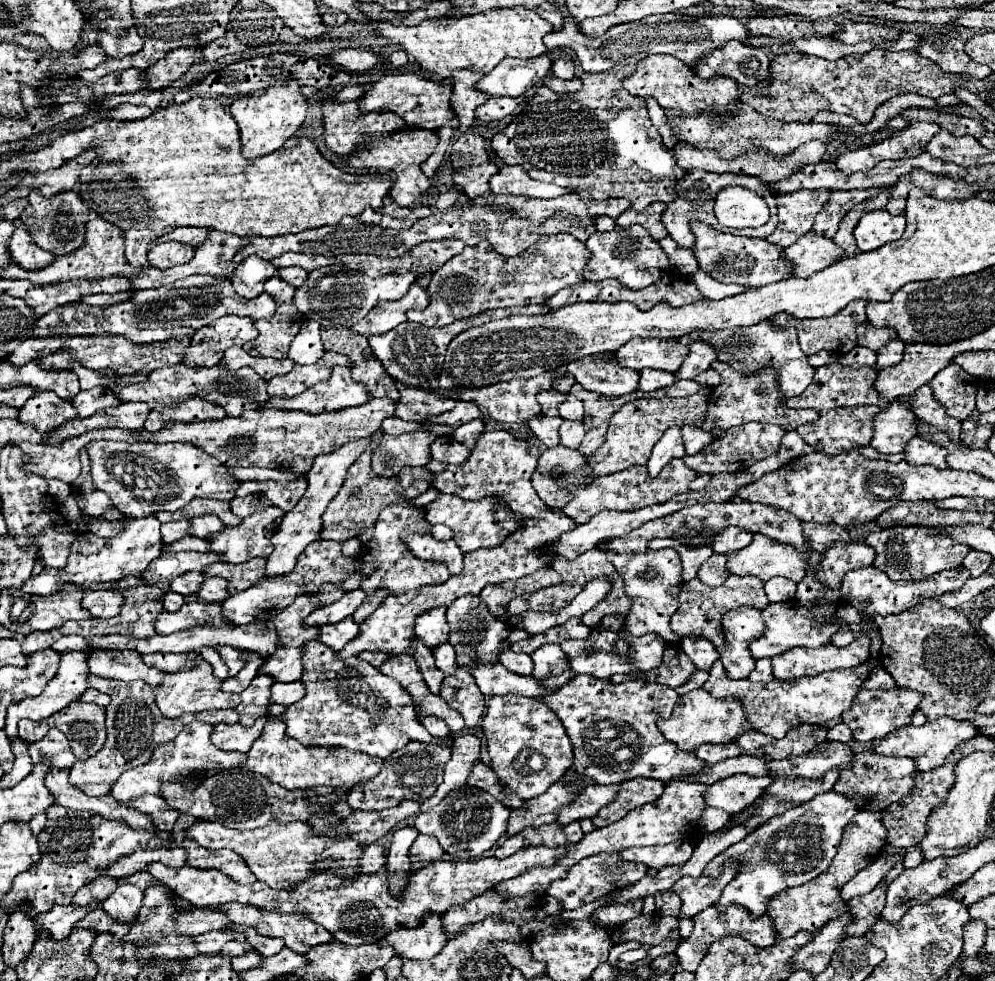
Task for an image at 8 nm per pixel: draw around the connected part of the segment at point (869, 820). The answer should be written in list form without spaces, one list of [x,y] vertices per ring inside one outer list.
[[[868,811],[856,813],[856,817],[844,827],[842,841],[838,845],[838,853],[832,859],[830,867],[822,875],[818,875],[816,879],[808,881],[806,885],[786,889],[768,901],[766,913],[772,915],[772,919],[774,919],[778,939],[792,937],[798,931],[814,933],[814,931],[822,929],[830,919],[844,915],[848,909],[846,909],[846,903],[840,899],[842,885],[848,879],[852,879],[860,869],[864,869],[866,865],[876,861],[876,857],[880,857],[884,845],[886,845],[886,827],[882,823],[880,813],[868,813]]]

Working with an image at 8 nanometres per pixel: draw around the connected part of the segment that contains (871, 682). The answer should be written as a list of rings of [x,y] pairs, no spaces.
[[[876,669],[860,689],[896,689],[896,681],[892,681],[892,675],[886,669]]]

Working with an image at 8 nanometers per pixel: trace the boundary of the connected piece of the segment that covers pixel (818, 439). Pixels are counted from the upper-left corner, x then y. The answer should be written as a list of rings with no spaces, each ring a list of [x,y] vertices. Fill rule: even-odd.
[[[862,405],[862,407],[836,407],[830,411],[822,411],[818,421],[800,425],[796,433],[812,445],[816,451],[826,453],[826,455],[836,455],[844,453],[848,449],[856,449],[862,445],[868,445],[872,439],[872,419],[880,409],[876,405]]]

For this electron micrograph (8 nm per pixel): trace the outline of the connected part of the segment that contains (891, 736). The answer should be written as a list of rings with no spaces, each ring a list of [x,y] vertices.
[[[938,717],[934,721],[926,721],[922,727],[912,727],[912,725],[904,725],[892,733],[888,733],[888,737],[884,737],[874,751],[880,755],[890,755],[890,757],[910,757],[916,761],[916,769],[920,771],[930,771],[936,769],[940,765],[946,763],[946,757],[964,741],[972,739],[978,735],[978,729],[970,723],[970,721],[956,721],[952,717]]]

